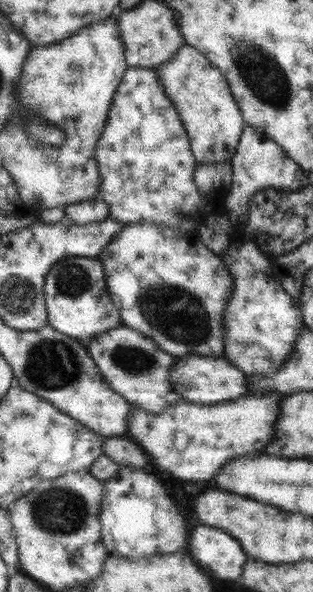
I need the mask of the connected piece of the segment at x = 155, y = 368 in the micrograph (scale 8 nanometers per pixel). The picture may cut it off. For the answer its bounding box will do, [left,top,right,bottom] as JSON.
[87,324,182,414]

